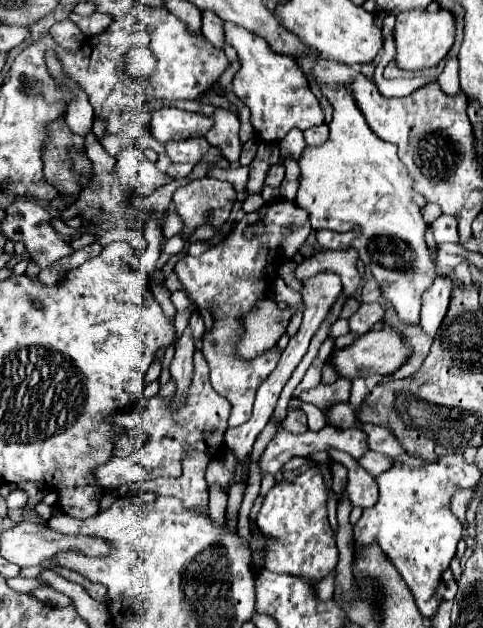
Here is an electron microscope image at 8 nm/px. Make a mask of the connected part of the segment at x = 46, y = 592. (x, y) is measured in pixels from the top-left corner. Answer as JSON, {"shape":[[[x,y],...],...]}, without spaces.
{"shape":[[[39,587],[39,589],[31,591],[31,595],[35,595],[37,599],[43,599],[43,603],[49,603],[53,607],[67,607],[67,605],[71,605],[71,599],[67,595],[61,595],[59,591],[55,591],[51,587]]]}

